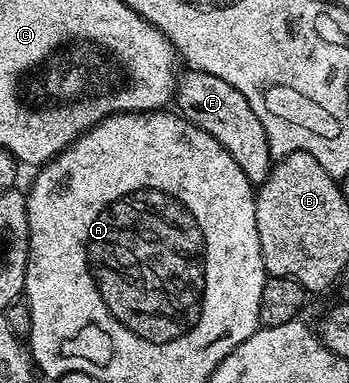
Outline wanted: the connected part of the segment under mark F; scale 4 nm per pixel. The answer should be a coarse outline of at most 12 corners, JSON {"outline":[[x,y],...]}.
{"outline":[[194,70],[176,110],[217,139],[252,184],[271,173],[268,136],[232,84]]}

